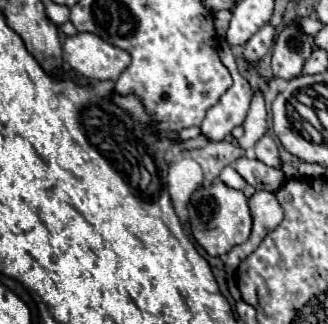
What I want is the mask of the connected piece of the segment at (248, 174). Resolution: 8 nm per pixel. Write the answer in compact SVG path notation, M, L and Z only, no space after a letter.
M240 157L237 163L234 163L234 168L254 188L259 185L259 180L263 179L263 162L258 159Z

